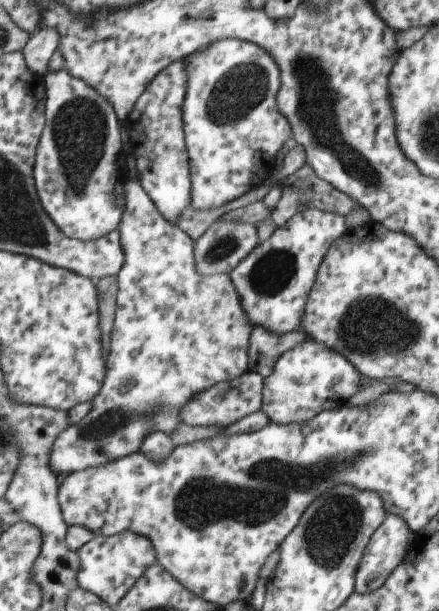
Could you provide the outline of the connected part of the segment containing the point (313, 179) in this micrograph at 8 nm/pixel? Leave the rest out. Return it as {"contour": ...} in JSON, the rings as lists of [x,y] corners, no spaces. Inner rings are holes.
{"contour":[[[304,163],[293,175],[286,177],[278,186],[281,189],[282,196],[276,203],[270,216],[274,220],[274,224],[277,224],[278,227],[286,224],[286,221],[292,215],[308,209],[318,209],[324,212],[334,213],[344,218],[354,210],[355,201],[347,194],[336,190],[325,180],[318,178],[308,163]]]}

